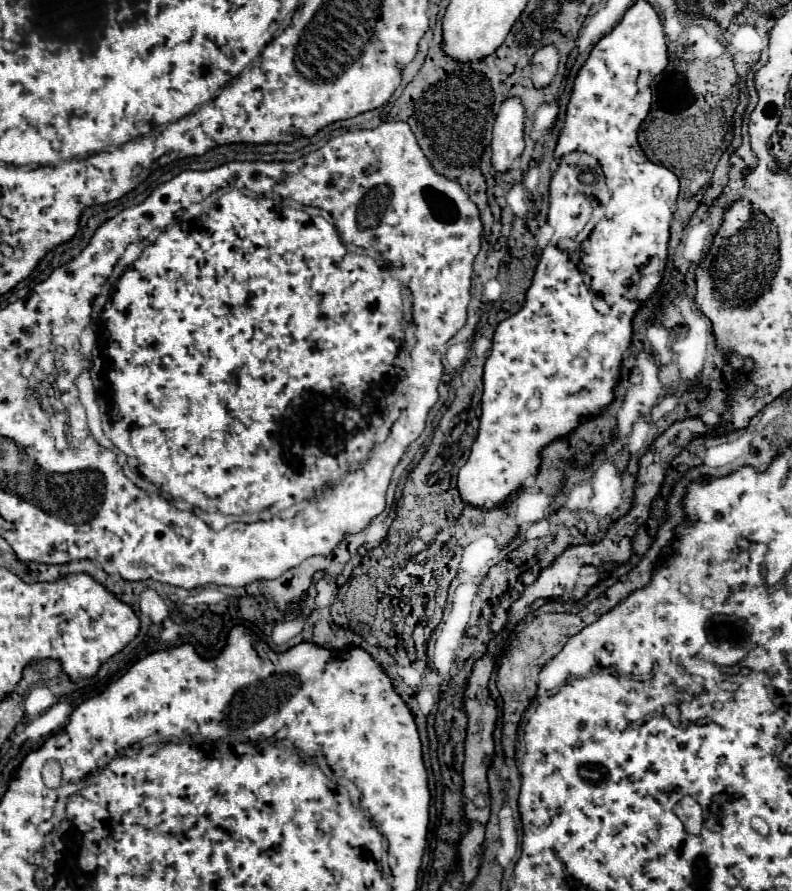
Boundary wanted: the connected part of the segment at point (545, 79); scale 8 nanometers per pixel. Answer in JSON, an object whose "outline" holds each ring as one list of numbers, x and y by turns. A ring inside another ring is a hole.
{"outline":[[544,46,532,56,532,82,536,88,550,84,558,70,558,52,554,46]]}

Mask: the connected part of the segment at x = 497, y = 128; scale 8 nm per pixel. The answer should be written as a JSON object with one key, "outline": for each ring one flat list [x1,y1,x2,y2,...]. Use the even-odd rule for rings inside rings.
{"outline":[[518,96,500,104,492,130,492,166,498,172,512,168,524,150,524,106]]}

